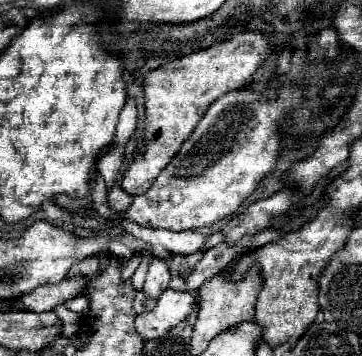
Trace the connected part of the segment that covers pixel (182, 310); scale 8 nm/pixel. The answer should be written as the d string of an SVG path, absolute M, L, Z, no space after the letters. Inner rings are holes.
M167 288L151 312L143 312L135 318L135 330L143 336L143 340L161 338L165 332L183 322L193 312L195 304L195 294Z

